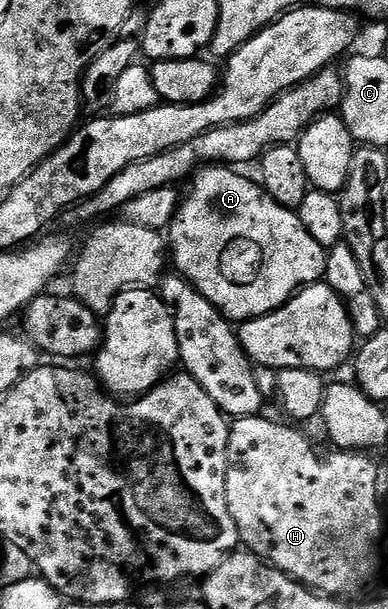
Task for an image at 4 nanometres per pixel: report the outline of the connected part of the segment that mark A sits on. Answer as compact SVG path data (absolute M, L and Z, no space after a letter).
M208 165L195 172L192 192L180 204L170 228L170 251L176 254L175 270L232 321L257 319L283 307L301 287L323 280L326 249L310 237L293 208L278 205L255 178L239 175L228 165Z

